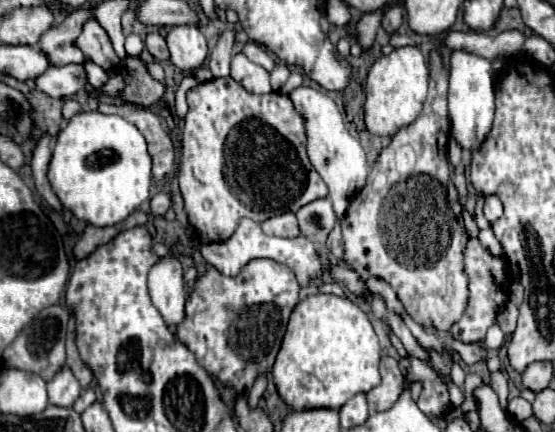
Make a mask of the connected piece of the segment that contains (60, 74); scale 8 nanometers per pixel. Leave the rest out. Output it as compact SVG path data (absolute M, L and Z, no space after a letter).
M65 64L61 68L49 66L39 78L35 78L35 84L51 98L69 98L85 88L87 74L83 64Z

